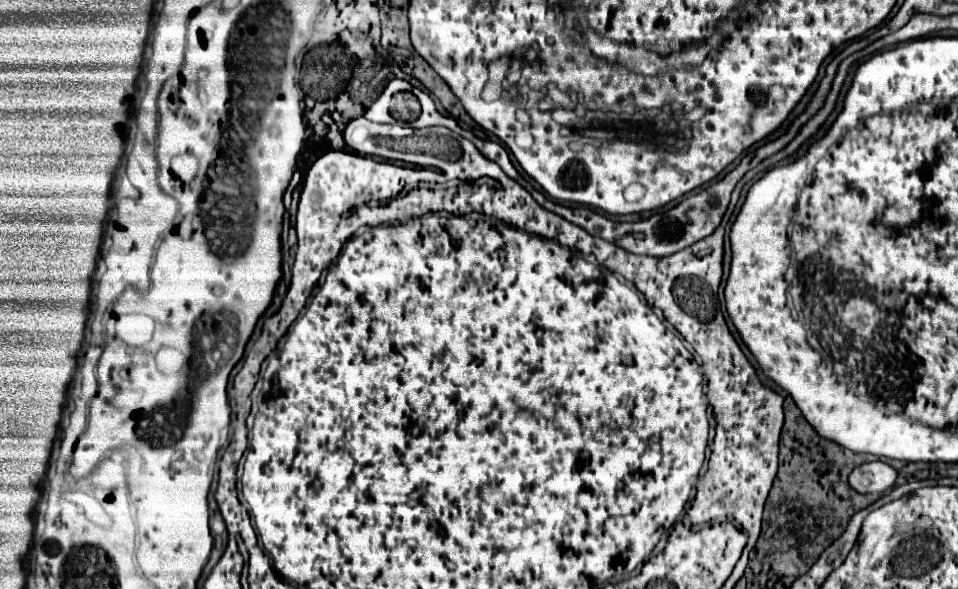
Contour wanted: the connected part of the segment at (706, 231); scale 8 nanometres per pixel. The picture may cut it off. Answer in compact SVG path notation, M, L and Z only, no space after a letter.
M871 34L865 36L864 39L853 41L849 43L839 54L837 54L830 64L826 68L826 73L823 79L820 82L820 85L816 92L812 95L811 100L806 106L806 109L798 115L791 123L789 128L786 130L786 133L783 133L781 137L777 137L777 139L773 139L771 143L765 143L761 149L755 149L753 153L749 153L749 155L745 155L741 161L739 161L739 165L733 169L733 171L729 171L723 179L719 179L713 187L707 187L707 189L703 189L701 193L697 193L697 195L691 195L691 197L687 197L687 199L683 199L679 205L675 205L673 209L669 209L665 215L659 215L659 213L655 213L655 215L651 215L649 219L641 219L641 221L635 221L635 223L617 223L617 221L611 221L611 219L607 219L605 215L599 215L599 213L595 213L595 211L591 211L591 209L587 209L587 207L565 207L565 205L561 205L561 203L553 203L553 201L549 201L549 199L545 199L545 195L541 195L537 189L533 189L533 185L529 185L523 177L521 177L521 173L513 167L513 163L511 163L511 159L509 159L509 153L505 151L505 147L501 147L499 143L495 143L495 141L481 141L481 139L477 139L477 137L473 137L475 141L475 145L477 145L477 149L485 155L485 157L489 157L491 161L497 161L497 165L511 177L511 179L515 179L517 183L521 183L531 195L533 195L533 199L541 205L541 207L545 207L547 211L553 211L553 213L557 213L557 215L561 215L561 217L565 217L567 221L571 221L571 223L575 223L575 225L579 225L579 227L583 227L587 233L591 233L591 235L597 235L597 237L601 237L601 239L605 239L605 241L611 241L611 243L615 243L615 245L619 245L619 247L623 247L623 249L627 249L627 251L631 251L631 253L643 253L643 255L653 255L653 257L665 257L665 255L673 255L673 253L677 253L677 251L681 251L681 249L685 249L685 247L689 247L689 245L693 245L695 241L699 241L699 239L703 239L703 237L707 237L707 235L711 235L717 227L719 227L719 223L721 223L721 217L723 217L723 213L725 213L725 209L727 209L727 205L729 205L729 197L731 197L731 191L733 191L733 187L737 185L737 181L749 171L749 169L753 169L757 163L761 163L765 157L769 157L769 155L773 155L773 153L777 153L779 149L783 149L791 139L798 134L799 130L801 129L801 125L806 123L815 111L819 109L819 107L823 107L825 99L827 95L833 95L833 99L837 99L837 91L835 89L831 89L833 80L837 73L838 65L849 55L864 49L867 45L873 42L873 37Z

